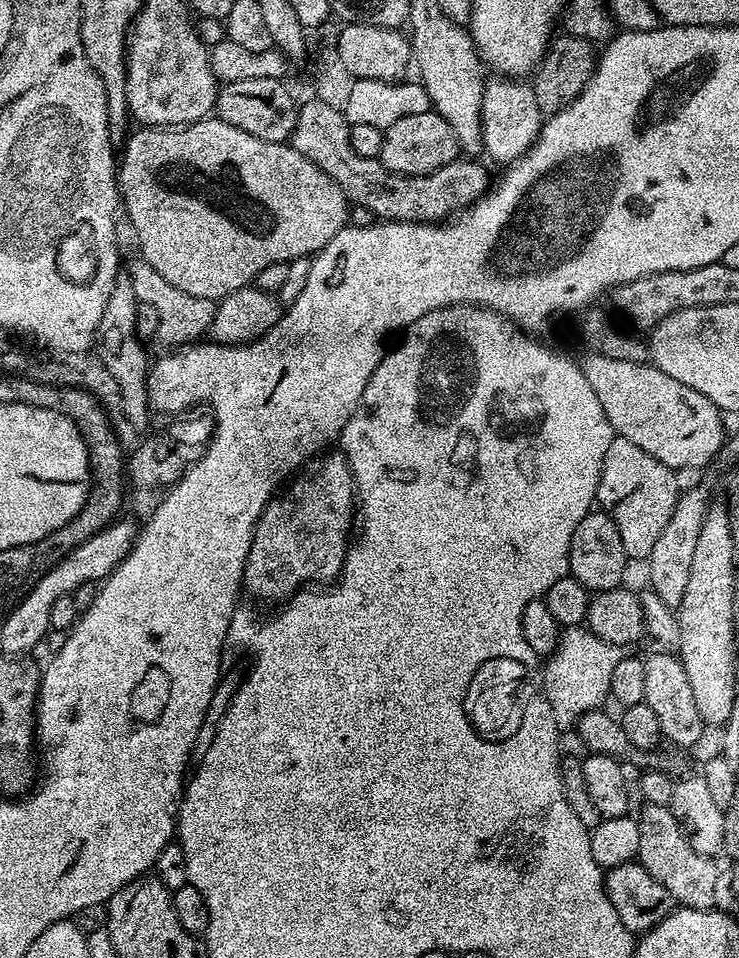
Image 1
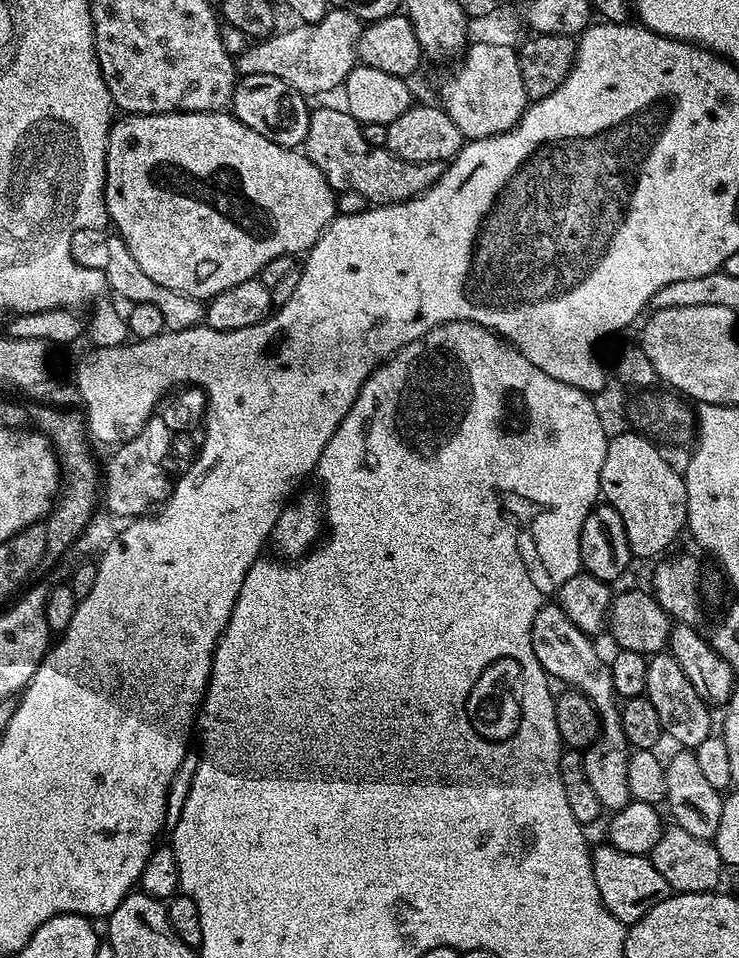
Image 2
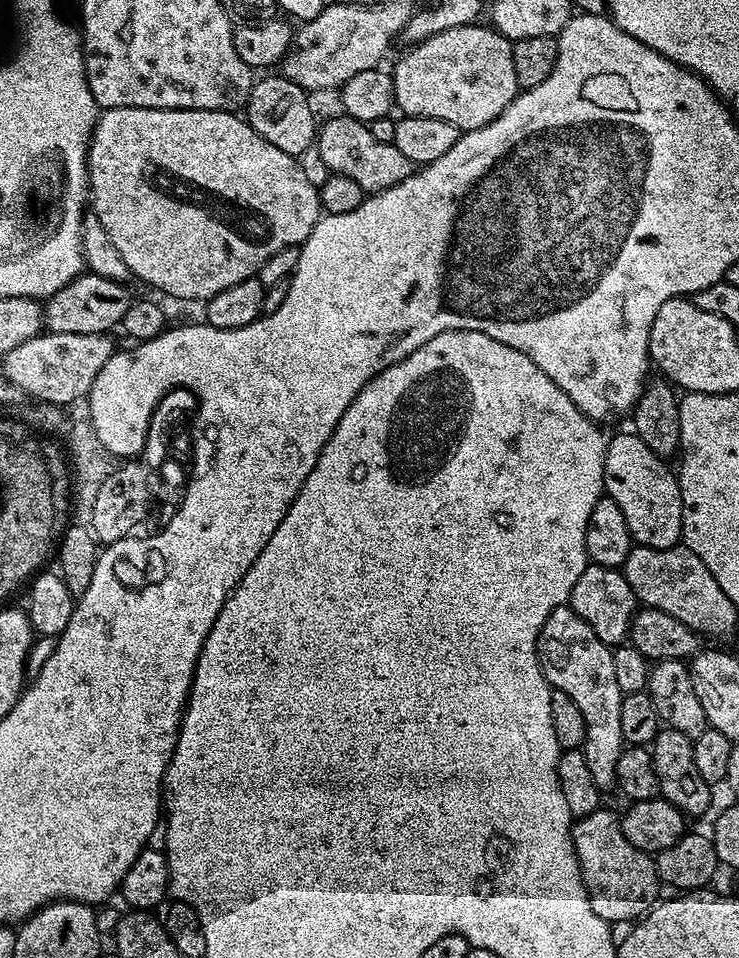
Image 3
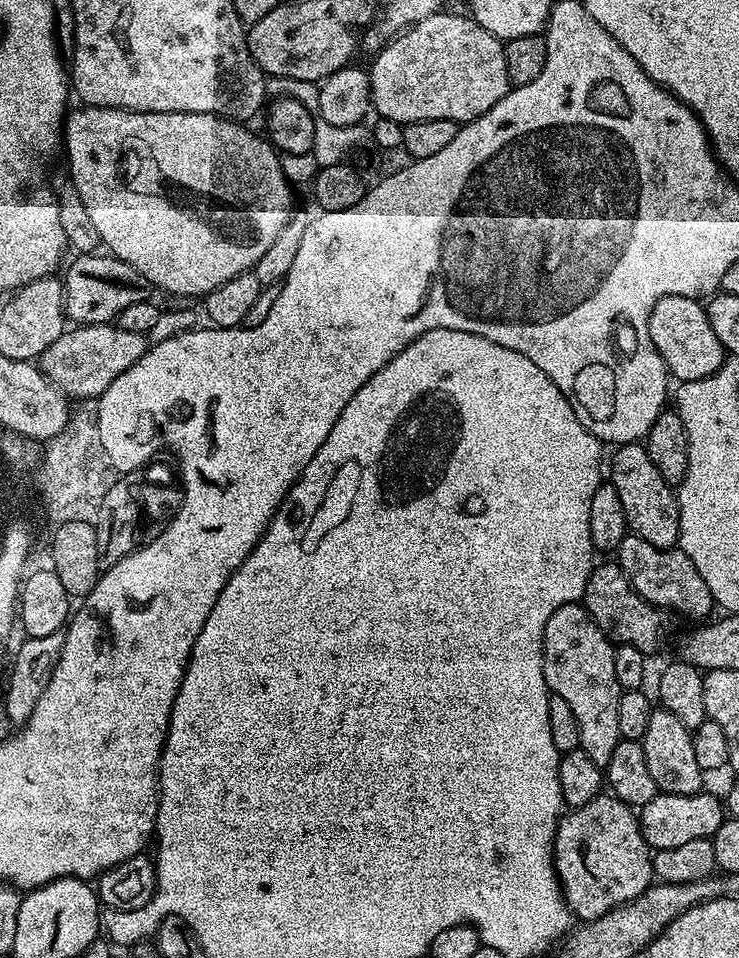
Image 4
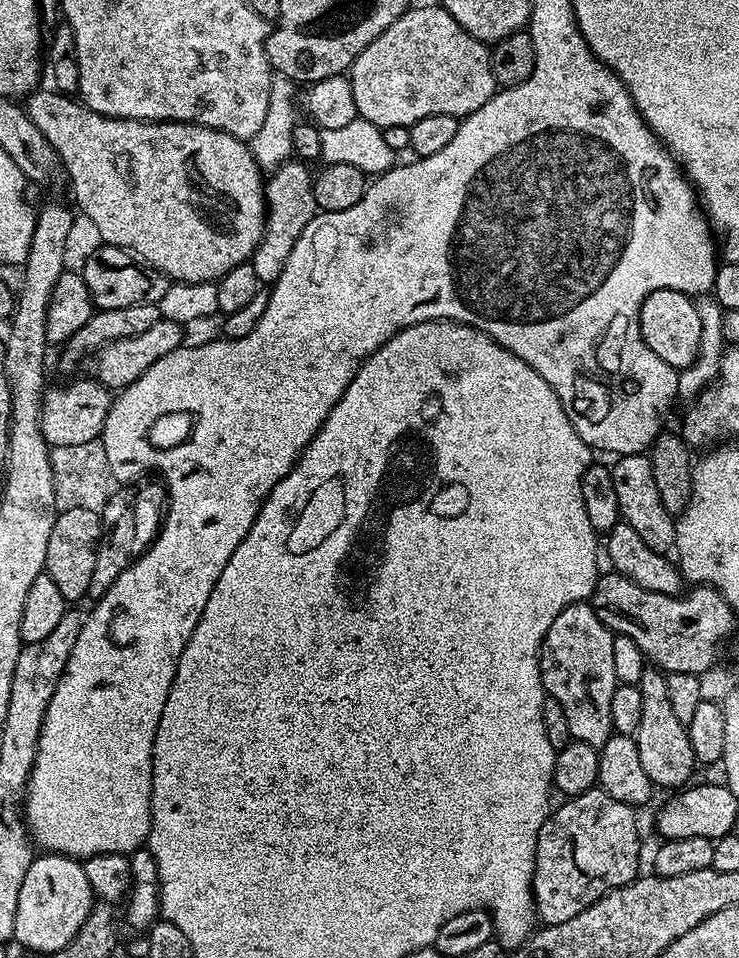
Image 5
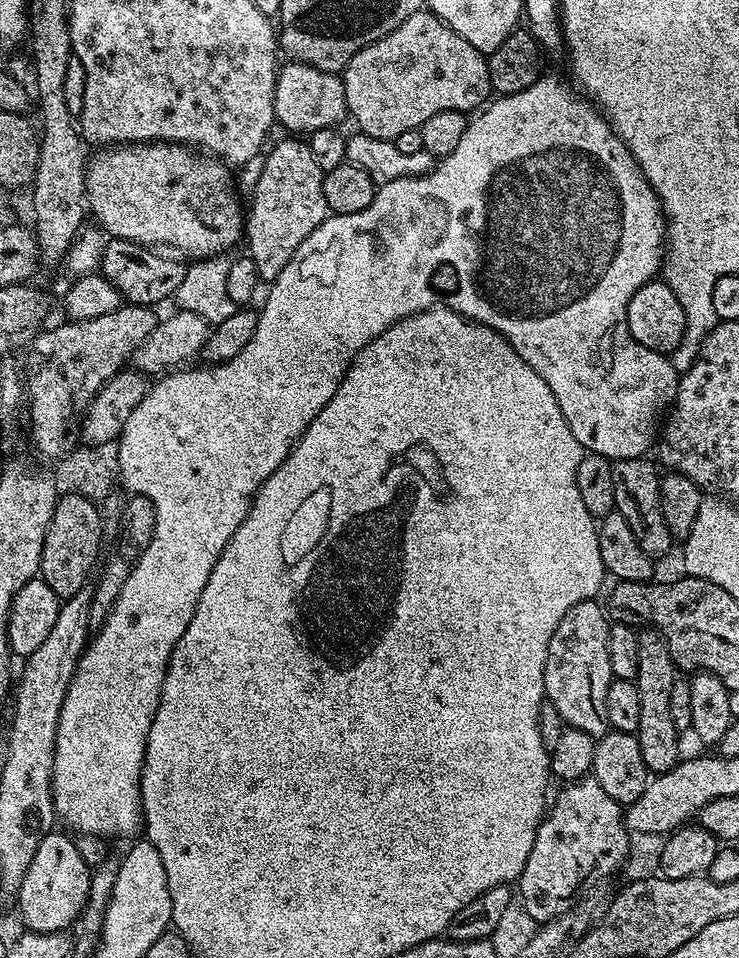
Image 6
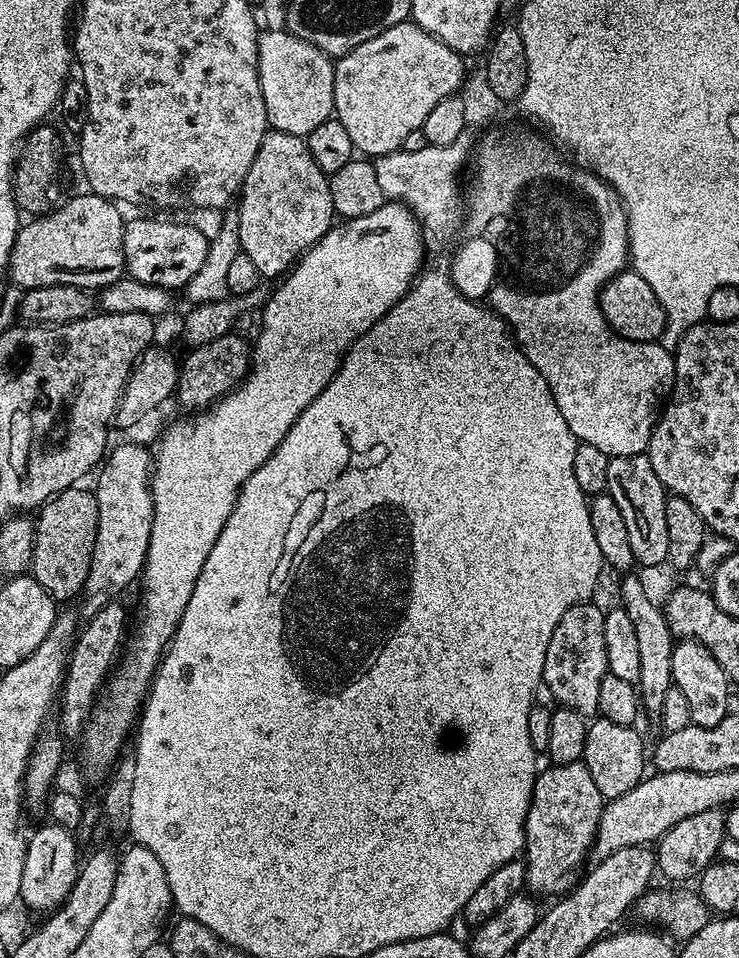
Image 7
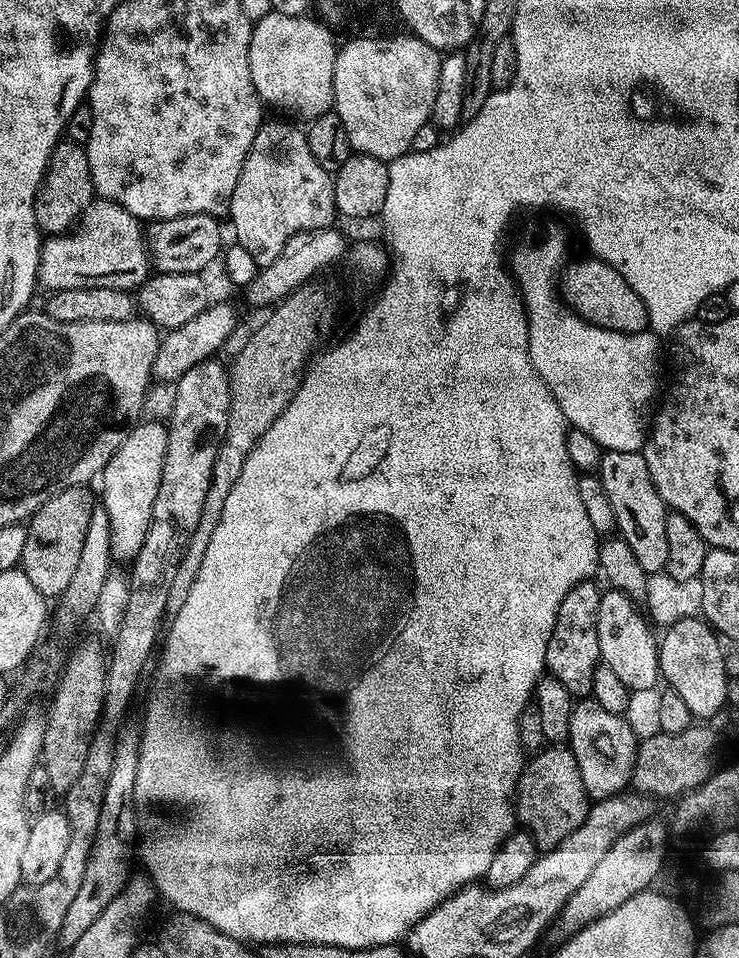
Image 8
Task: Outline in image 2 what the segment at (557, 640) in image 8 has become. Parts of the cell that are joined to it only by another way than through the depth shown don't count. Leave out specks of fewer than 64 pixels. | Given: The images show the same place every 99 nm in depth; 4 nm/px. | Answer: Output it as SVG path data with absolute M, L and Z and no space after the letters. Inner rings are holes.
M549 602L534 614L534 622L530 630L530 638L534 646L534 654L549 677L558 679L569 689L581 692L592 704L596 716L600 719L600 732L589 748L583 749L584 769L586 778L598 798L601 809L609 813L617 812L632 801L629 785L630 754L633 749L628 747L626 734L622 734L622 718L620 704L614 690L612 669L600 657L595 648L593 637L588 636L561 610L560 605Z

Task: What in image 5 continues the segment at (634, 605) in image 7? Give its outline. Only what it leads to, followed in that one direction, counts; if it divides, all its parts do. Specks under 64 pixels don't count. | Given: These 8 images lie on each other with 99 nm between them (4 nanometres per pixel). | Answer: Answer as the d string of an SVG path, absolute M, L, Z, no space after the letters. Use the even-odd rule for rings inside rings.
M645 667L638 685L642 694L642 718L638 722L635 738L642 767L652 779L653 785L657 789L680 790L693 779L692 771L697 771L698 765L694 750L690 746L687 727L678 722L674 709L670 707L670 697L666 691L667 681L667 675L659 668Z

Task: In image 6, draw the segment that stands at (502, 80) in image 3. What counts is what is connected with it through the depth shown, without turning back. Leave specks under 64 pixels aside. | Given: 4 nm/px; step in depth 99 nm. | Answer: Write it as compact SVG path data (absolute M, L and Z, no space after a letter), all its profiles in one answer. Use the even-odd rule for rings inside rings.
M427 10L410 14L410 18L402 22L402 26L398 26L378 42L358 50L358 54L354 54L354 58L350 58L350 62L344 67L342 79L348 116L357 124L355 127L370 138L393 142L398 134L420 128L426 118L431 118L442 110L475 113L493 95L486 57L474 50L474 46L470 46L466 38L454 34L450 26L443 24L435 14Z

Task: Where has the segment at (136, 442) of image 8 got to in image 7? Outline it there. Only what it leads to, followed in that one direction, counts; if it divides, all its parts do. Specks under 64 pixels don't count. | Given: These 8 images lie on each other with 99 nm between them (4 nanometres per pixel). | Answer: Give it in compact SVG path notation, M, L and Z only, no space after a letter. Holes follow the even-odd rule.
M120 444L111 449L107 453L106 459L99 465L98 473L100 472L100 477L96 480L96 485L94 485L94 491L96 494L96 501L98 502L98 534L96 535L96 541L94 542L94 554L90 558L90 574L86 578L84 583L84 590L82 593L82 601L84 600L84 605L78 608L79 615L81 617L87 618L94 615L95 612L99 612L100 609L106 606L106 602L117 599L121 594L119 592L124 592L132 583L139 581L141 579L142 573L144 571L144 559L148 553L148 543L150 542L150 530L152 529L152 485L150 483L152 478L152 465L154 463L154 456L151 451L148 452L140 444Z

